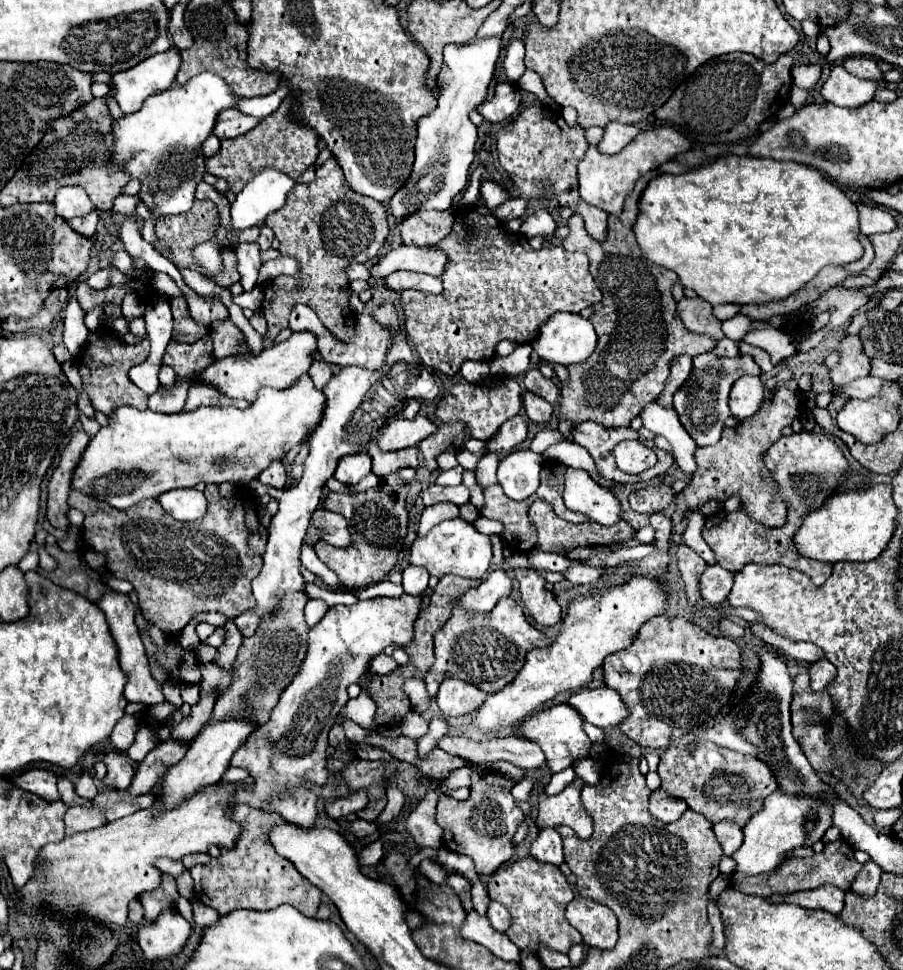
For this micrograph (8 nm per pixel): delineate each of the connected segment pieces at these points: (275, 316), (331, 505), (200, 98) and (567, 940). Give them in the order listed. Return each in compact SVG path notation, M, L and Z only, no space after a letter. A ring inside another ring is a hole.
M336 158L326 160L322 166L316 170L316 178L310 184L300 184L292 194L288 194L288 206L282 206L276 210L276 214L270 214L266 218L266 224L274 230L276 238L280 240L280 254L282 256L292 256L300 262L300 274L296 276L278 276L268 286L264 288L264 302L262 302L262 312L268 320L268 334L266 338L274 338L286 324L286 316L296 304L308 304L312 310L316 310L318 318L324 322L332 334L338 338L350 338L354 330L354 314L350 310L350 278L346 276L346 266L350 266L352 260L370 260L376 256L376 250L382 248L386 236L388 236L388 220L386 220L386 210L380 202L356 194L338 164Z
M386 476L380 480L380 486L362 494L328 492L324 496L322 508L344 516L352 536L352 546L346 548L336 548L320 542L314 544L318 558L330 570L336 572L340 588L358 590L368 584L380 582L398 564L398 554L402 552L404 538L408 532L408 510L406 510L406 498L402 494L408 494L408 484L398 482L392 476Z
M202 72L186 84L176 84L164 92L148 96L138 112L114 120L112 124L116 134L112 158L126 164L132 178L142 180L138 196L154 212L154 218L144 221L141 234L152 246L159 247L160 253L167 259L170 259L170 252L156 237L154 220L160 214L170 214L174 204L180 212L180 198L194 198L196 184L204 176L204 158L200 156L200 148L212 134L218 114L222 110L236 108L240 100L242 96L234 94L228 82L224 82L224 78L216 72ZM172 198L176 198L176 202L172 202Z
M526 856L492 874L488 882L488 894L490 898L496 898L498 902L504 902L504 906L510 908L512 926L506 930L506 936L520 950L530 950L532 954L536 954L540 944L566 954L570 946L582 944L580 932L576 932L564 918L564 910L574 898L574 892L558 866L542 864L532 856Z

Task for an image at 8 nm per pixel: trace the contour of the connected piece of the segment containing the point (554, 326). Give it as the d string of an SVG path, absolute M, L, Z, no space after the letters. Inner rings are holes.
M560 312L540 328L540 336L532 348L546 362L580 364L594 352L596 332L580 314Z

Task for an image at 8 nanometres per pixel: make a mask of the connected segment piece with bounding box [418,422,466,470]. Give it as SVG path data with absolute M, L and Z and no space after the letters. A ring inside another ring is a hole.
M448 422L448 424L440 424L438 430L424 438L418 448L424 456L424 464L428 470L436 470L438 468L438 454L440 452L458 452L464 446L466 440L466 424L464 422Z

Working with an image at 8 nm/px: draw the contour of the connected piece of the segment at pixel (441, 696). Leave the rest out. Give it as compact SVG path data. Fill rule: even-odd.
M446 678L438 688L436 704L444 716L468 716L484 702L484 698L484 690L458 678Z

